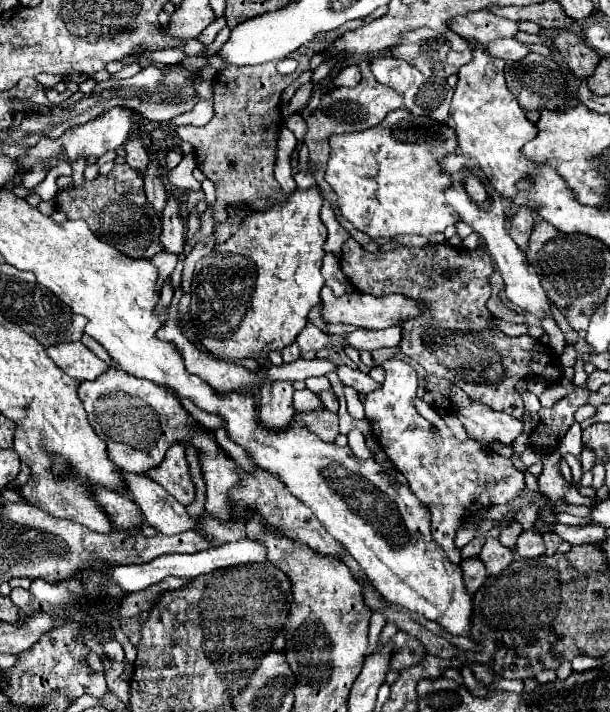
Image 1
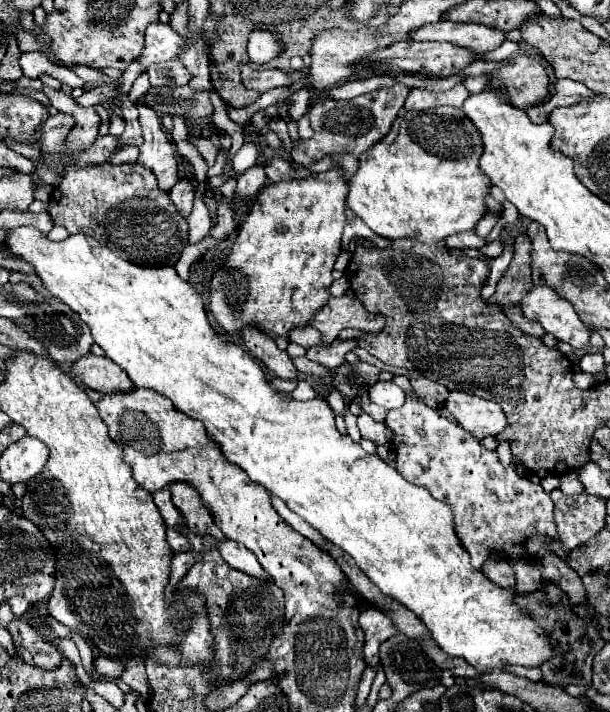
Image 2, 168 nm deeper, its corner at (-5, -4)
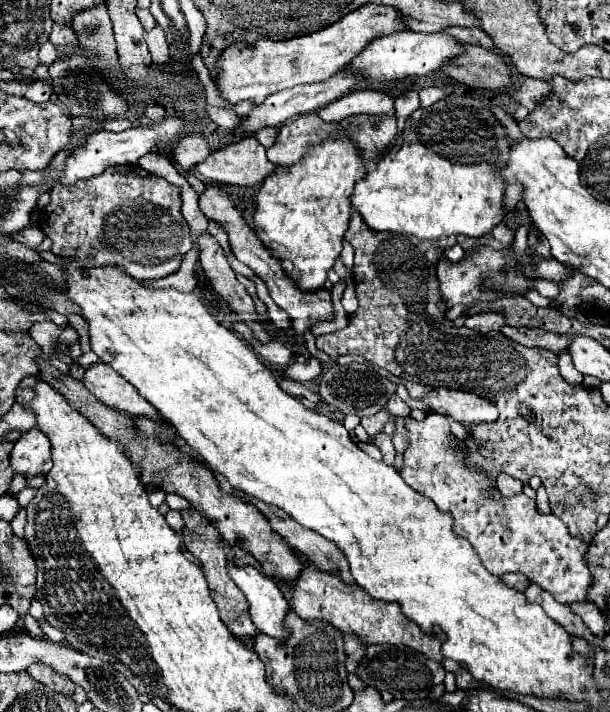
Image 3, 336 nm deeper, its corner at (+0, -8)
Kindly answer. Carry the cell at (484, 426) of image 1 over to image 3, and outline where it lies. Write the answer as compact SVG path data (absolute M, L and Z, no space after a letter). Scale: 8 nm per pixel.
M434 388L426 394L426 398L422 398L422 402L432 410L460 422L464 428L498 420L498 408L490 400L480 398L472 392Z

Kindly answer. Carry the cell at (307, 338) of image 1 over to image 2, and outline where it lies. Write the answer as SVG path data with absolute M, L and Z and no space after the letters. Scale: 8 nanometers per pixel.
M347 340L347 342L333 342L333 346L313 346L307 350L307 358L325 366L325 368L337 368L345 362L345 354L355 350L355 342L353 340Z

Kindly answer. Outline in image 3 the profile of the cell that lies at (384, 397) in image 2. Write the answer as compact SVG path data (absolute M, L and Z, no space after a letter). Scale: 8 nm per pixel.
M390 396L388 404L386 404L386 410L394 416L408 416L410 414L410 408L398 396Z

